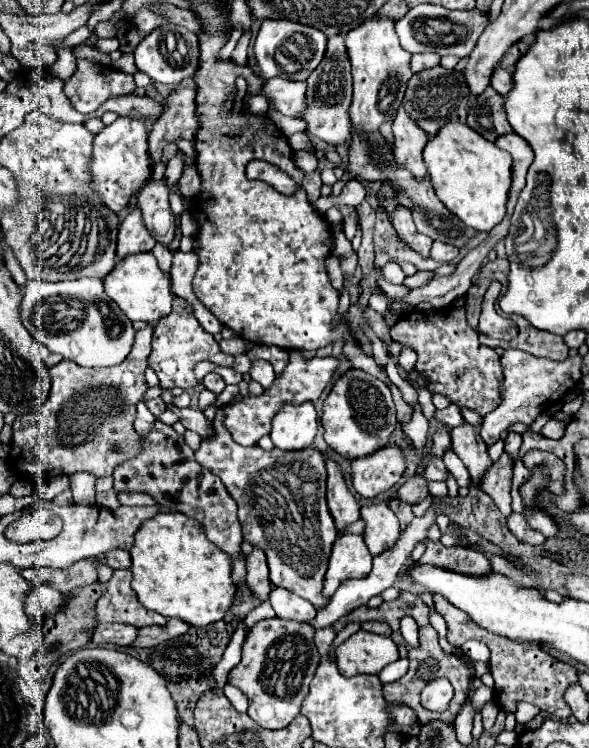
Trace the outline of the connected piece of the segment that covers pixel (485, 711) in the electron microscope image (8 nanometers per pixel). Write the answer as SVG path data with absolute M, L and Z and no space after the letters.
M490 700L484 708L482 708L482 722L484 722L484 730L490 730L492 728L492 724L494 724L494 720L496 720L496 714L498 714L498 704L494 702L494 700Z

